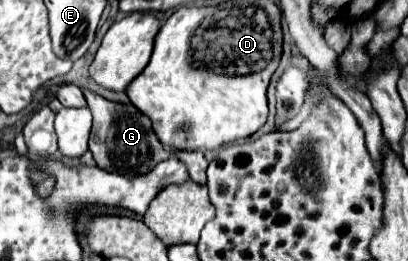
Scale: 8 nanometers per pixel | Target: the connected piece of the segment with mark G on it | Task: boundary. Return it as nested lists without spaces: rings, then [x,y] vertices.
[[[83,90],[85,100],[89,102],[89,110],[93,112],[93,130],[89,138],[89,150],[99,168],[107,172],[117,172],[123,176],[137,176],[147,174],[159,162],[167,160],[171,152],[161,146],[157,134],[153,134],[153,124],[145,114],[141,114],[131,102],[119,104],[111,102],[91,90]]]

